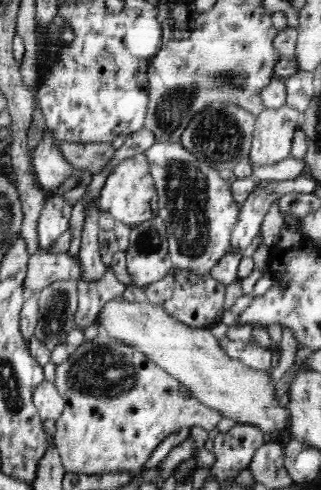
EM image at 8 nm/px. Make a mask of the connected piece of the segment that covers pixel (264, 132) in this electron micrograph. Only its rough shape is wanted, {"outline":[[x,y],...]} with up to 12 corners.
{"outline":[[288,106],[257,115],[252,166],[291,156],[302,114]]}

